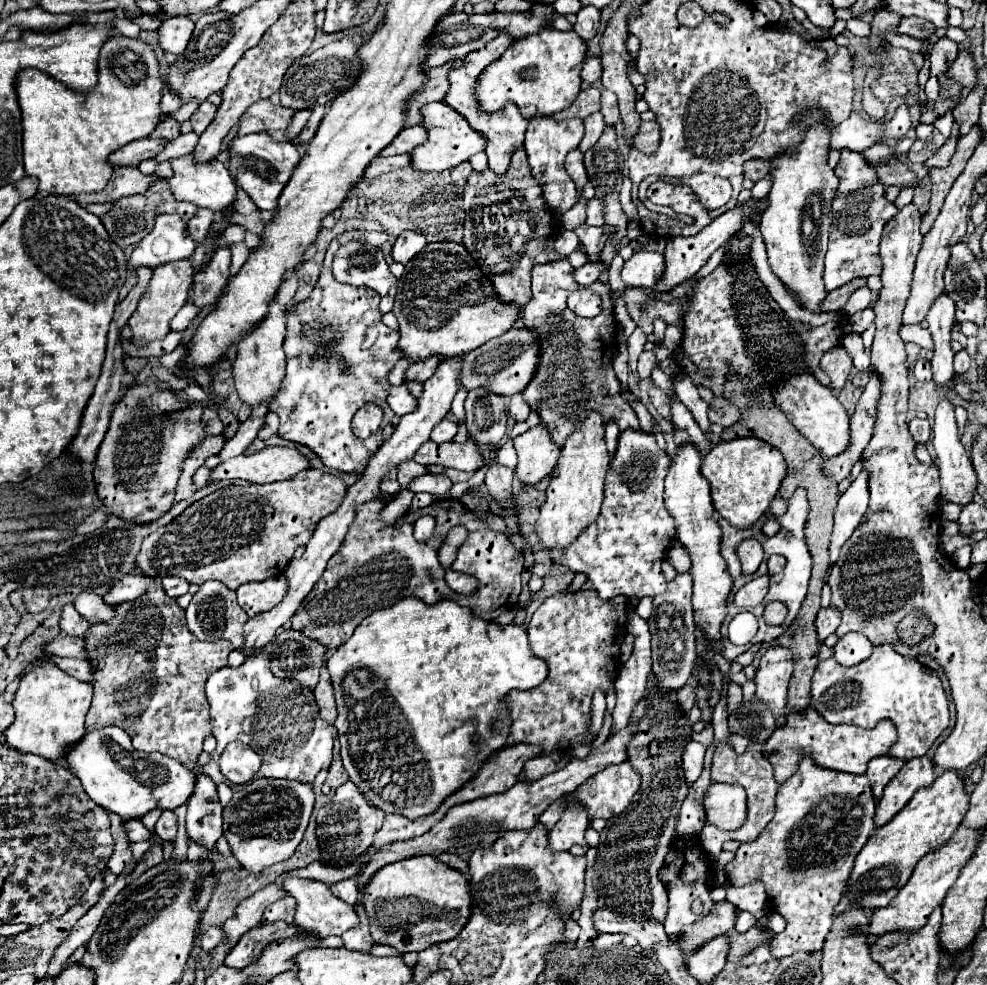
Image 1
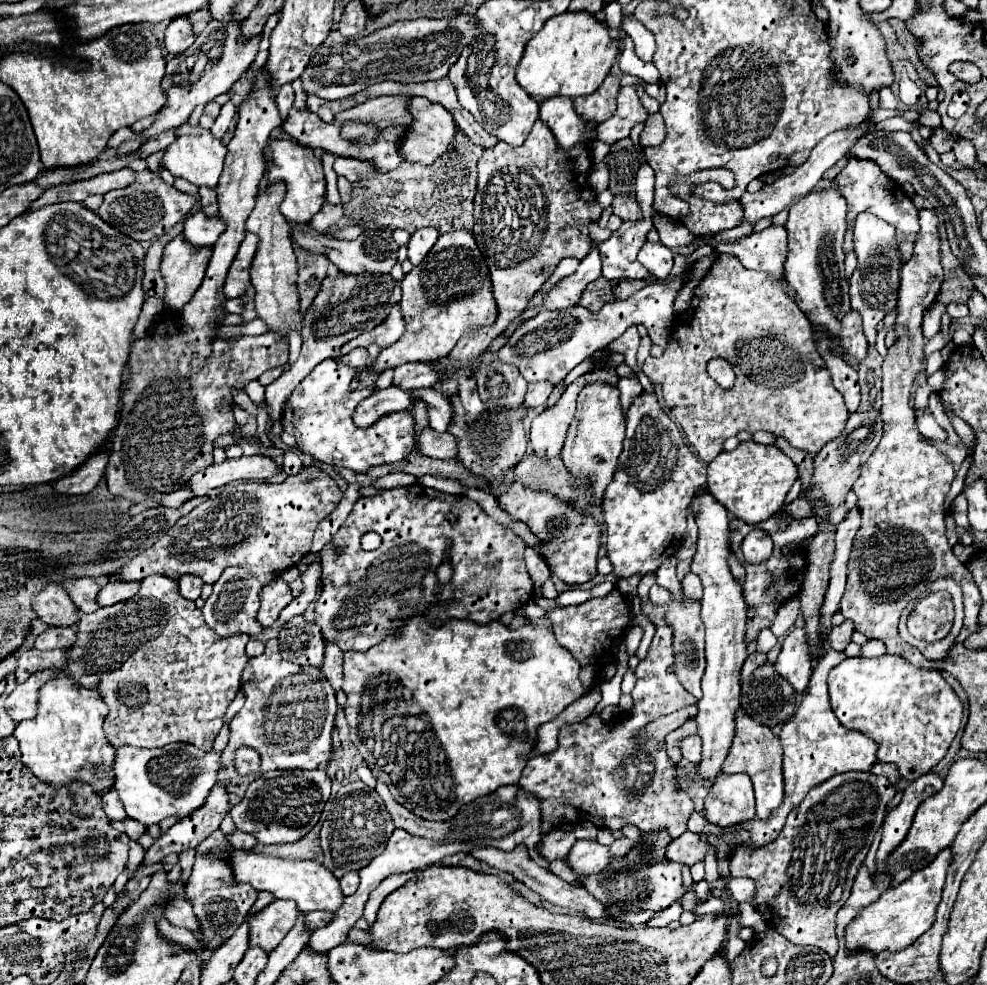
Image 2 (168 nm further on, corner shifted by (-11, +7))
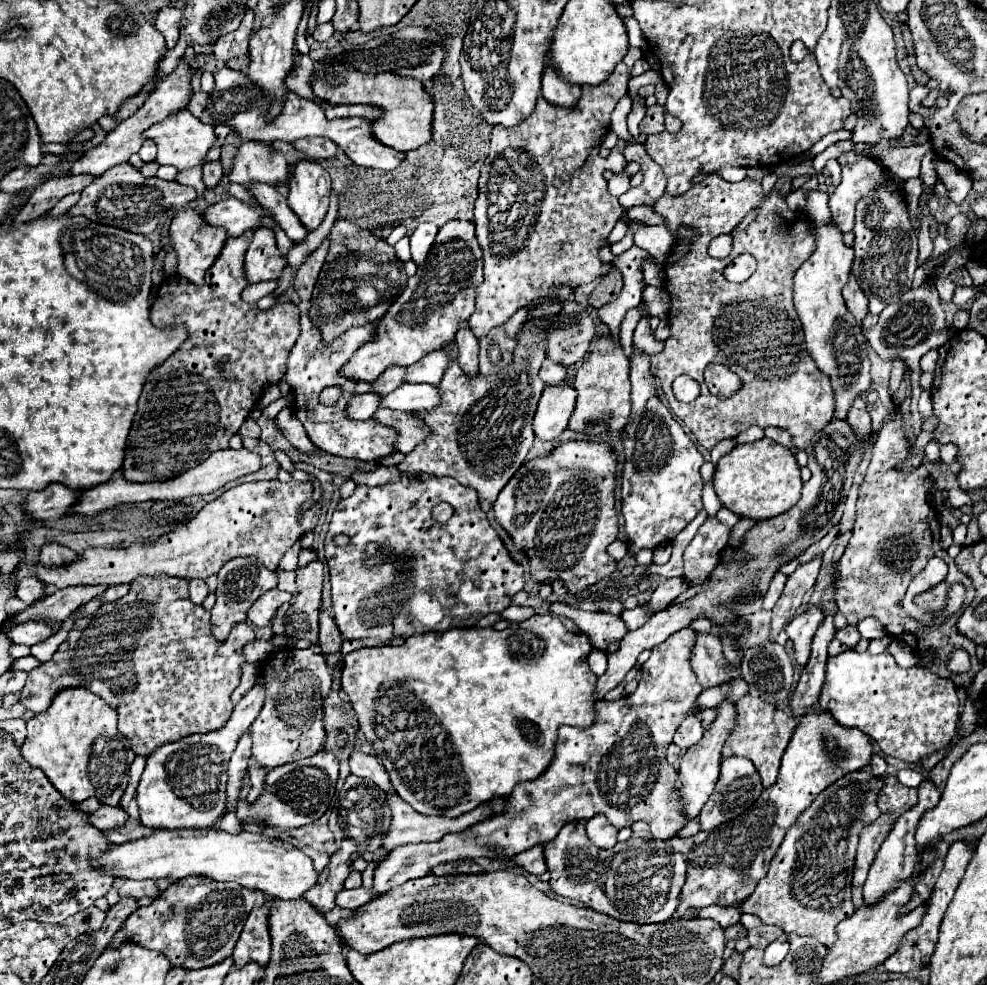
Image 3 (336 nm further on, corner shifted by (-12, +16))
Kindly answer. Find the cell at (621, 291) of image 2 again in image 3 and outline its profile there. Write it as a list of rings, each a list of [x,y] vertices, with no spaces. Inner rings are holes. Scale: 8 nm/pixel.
[[[613,268],[609,274],[605,274],[605,276],[599,280],[597,288],[589,294],[589,306],[593,306],[593,308],[605,306],[607,302],[611,302],[611,300],[621,292],[621,288],[623,288],[621,272]]]

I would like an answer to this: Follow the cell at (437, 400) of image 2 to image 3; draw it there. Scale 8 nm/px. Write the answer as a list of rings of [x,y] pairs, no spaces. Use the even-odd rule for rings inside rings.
[[[401,384],[391,394],[381,398],[381,408],[399,412],[431,410],[439,404],[439,392],[433,384]]]

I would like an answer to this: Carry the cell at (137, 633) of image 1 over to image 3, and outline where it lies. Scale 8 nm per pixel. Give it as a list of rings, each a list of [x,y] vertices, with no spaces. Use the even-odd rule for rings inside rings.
[[[141,576],[141,578],[137,578],[137,580],[131,582],[131,590],[123,598],[119,598],[115,602],[109,602],[109,604],[103,604],[95,614],[79,618],[75,624],[77,626],[87,624],[87,632],[83,632],[83,630],[71,630],[71,632],[75,632],[75,638],[71,638],[71,660],[59,660],[59,662],[57,660],[49,660],[49,662],[43,662],[39,668],[35,668],[35,670],[31,670],[27,674],[27,684],[21,690],[21,704],[27,710],[31,710],[35,714],[45,712],[49,708],[49,704],[53,702],[53,694],[61,692],[61,688],[87,688],[93,694],[97,694],[99,698],[103,698],[117,712],[117,716],[119,716],[119,726],[117,726],[119,732],[123,736],[127,736],[127,740],[133,744],[135,754],[143,754],[143,756],[147,756],[149,752],[157,750],[161,744],[169,744],[173,740],[181,740],[181,738],[185,738],[189,734],[207,734],[207,732],[213,732],[213,730],[221,728],[229,720],[229,716],[233,712],[231,694],[239,686],[239,680],[241,680],[241,664],[245,662],[245,658],[243,658],[243,646],[249,644],[249,642],[253,642],[255,640],[255,634],[253,634],[253,630],[251,630],[249,624],[243,624],[241,622],[241,624],[235,624],[233,626],[229,640],[223,642],[223,644],[219,644],[215,640],[215,636],[211,634],[211,614],[203,606],[193,604],[189,600],[187,580],[173,578],[173,576]]]

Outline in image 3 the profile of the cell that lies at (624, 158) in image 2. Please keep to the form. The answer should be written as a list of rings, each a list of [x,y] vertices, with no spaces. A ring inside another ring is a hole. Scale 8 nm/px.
[[[631,208],[631,210],[627,210],[625,214],[627,214],[631,220],[639,220],[639,222],[649,224],[649,226],[653,226],[653,224],[663,224],[663,218],[657,216],[657,214],[653,214],[651,208]]]

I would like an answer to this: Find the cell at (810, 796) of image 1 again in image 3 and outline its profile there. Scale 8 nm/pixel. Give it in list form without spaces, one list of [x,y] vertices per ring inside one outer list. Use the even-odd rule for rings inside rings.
[[[855,770],[823,790],[789,828],[767,876],[757,884],[751,898],[739,906],[739,912],[755,914],[763,924],[775,924],[785,932],[811,936],[831,946],[837,940],[837,924],[855,912],[851,902],[855,850],[863,826],[879,816],[877,792],[881,786],[881,778]]]

